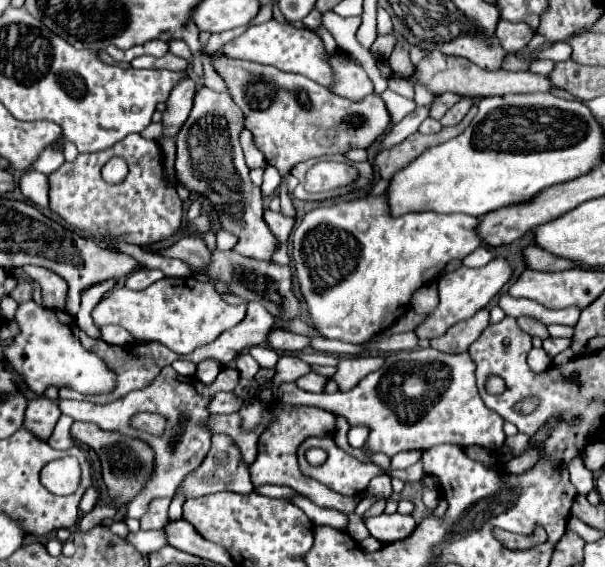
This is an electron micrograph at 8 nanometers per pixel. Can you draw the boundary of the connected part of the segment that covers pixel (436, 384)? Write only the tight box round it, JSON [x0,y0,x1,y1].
[279,347,503,457]

